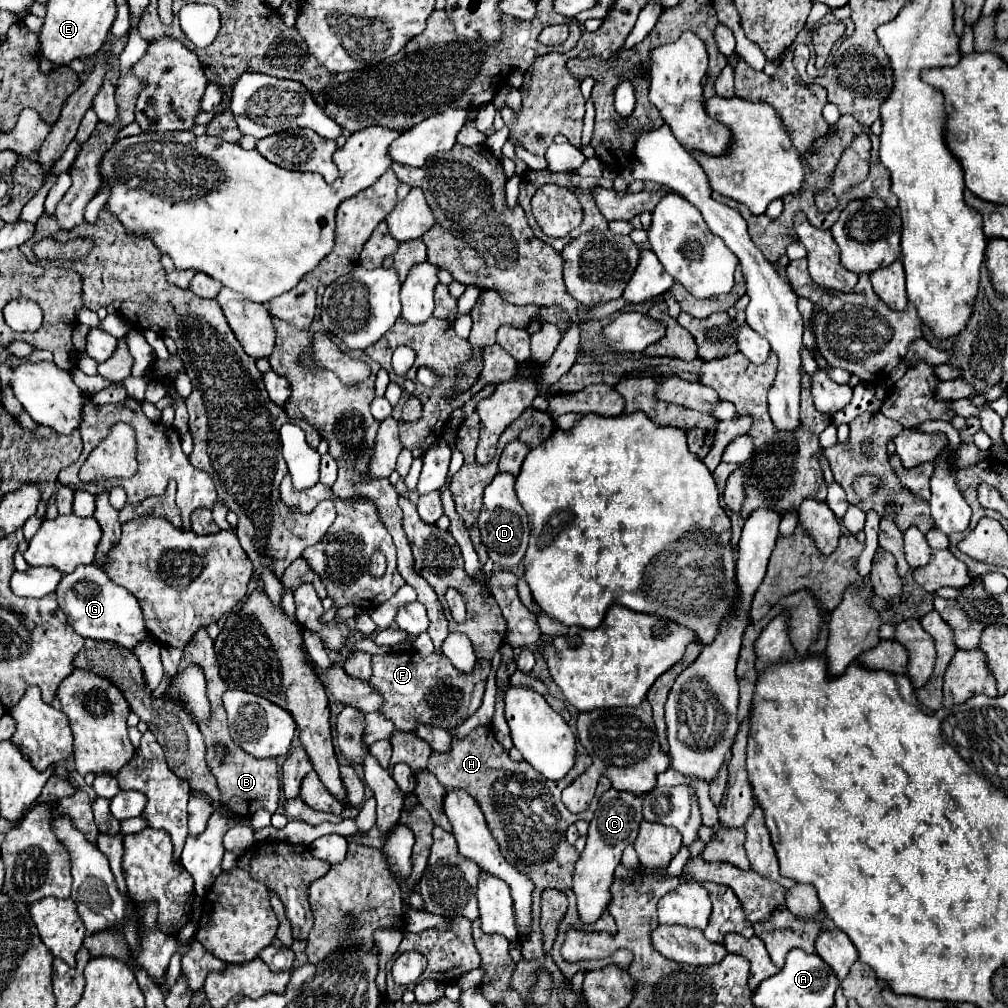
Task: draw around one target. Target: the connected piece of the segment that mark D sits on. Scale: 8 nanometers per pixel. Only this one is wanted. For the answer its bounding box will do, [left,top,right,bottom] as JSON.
[478,473,528,571]

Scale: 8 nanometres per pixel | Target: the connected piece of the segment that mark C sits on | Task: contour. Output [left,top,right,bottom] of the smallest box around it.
[572,789,642,925]

